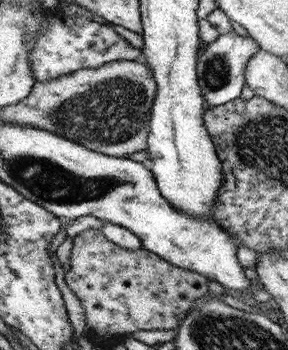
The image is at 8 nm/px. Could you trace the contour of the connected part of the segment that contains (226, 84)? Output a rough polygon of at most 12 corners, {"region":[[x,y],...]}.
{"region":[[235,30],[199,53],[205,109],[238,100],[261,49]]}

